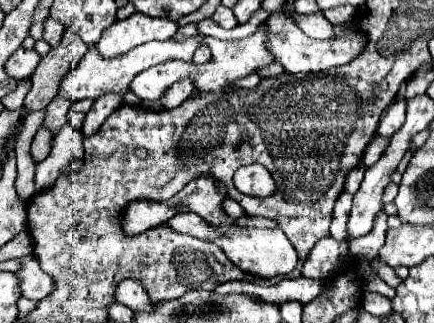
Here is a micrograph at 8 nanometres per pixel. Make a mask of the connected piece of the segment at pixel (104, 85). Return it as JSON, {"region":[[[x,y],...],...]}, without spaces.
{"region":[[[191,36],[185,38],[181,42],[177,40],[165,40],[165,42],[153,42],[153,44],[141,44],[137,48],[133,48],[133,52],[127,52],[125,56],[119,56],[117,60],[101,60],[97,56],[97,50],[91,48],[85,54],[85,60],[81,60],[81,64],[77,66],[77,70],[73,70],[69,76],[65,76],[65,80],[61,80],[61,88],[59,88],[59,96],[67,98],[71,104],[83,100],[83,98],[91,98],[97,100],[99,96],[105,96],[109,92],[119,94],[121,98],[125,96],[131,80],[141,72],[147,70],[151,66],[163,64],[167,60],[183,60],[183,62],[191,62],[195,50],[201,46],[201,36]]]}

